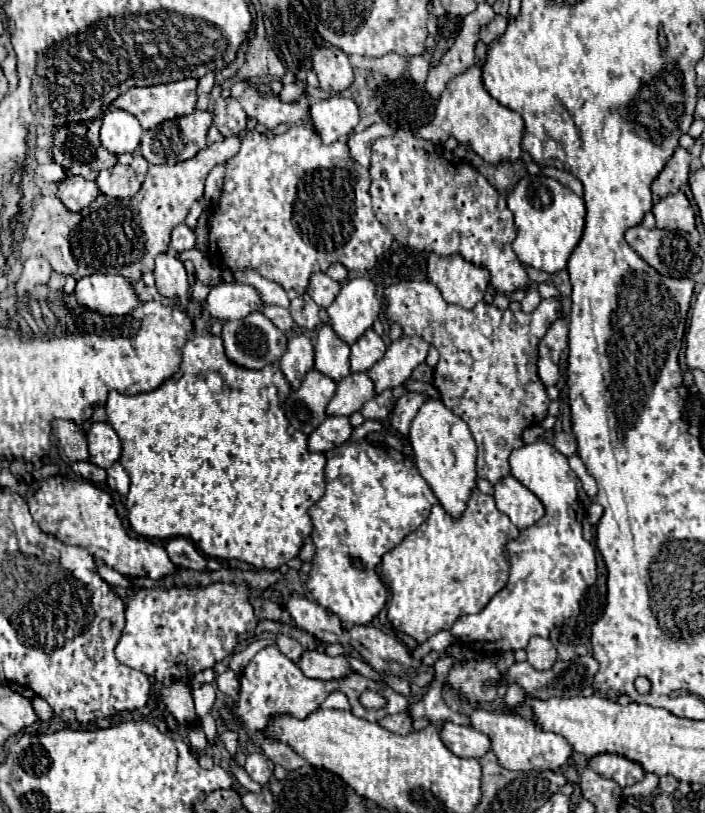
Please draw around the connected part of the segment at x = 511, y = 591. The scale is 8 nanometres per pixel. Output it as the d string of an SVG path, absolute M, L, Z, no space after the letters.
M536 440L534 444L524 444L522 448L516 448L510 454L510 470L516 480L520 480L528 490L532 490L542 500L542 504L546 506L546 516L538 520L534 526L520 530L520 536L514 542L506 544L512 564L508 584L486 604L482 612L460 616L450 630L454 638L458 638L462 644L470 646L474 652L480 654L502 654L506 650L526 648L532 636L548 638L550 630L558 622L578 616L582 592L596 582L596 548L584 540L582 522L576 518L574 504L578 500L578 490L566 456L560 454L552 444Z

